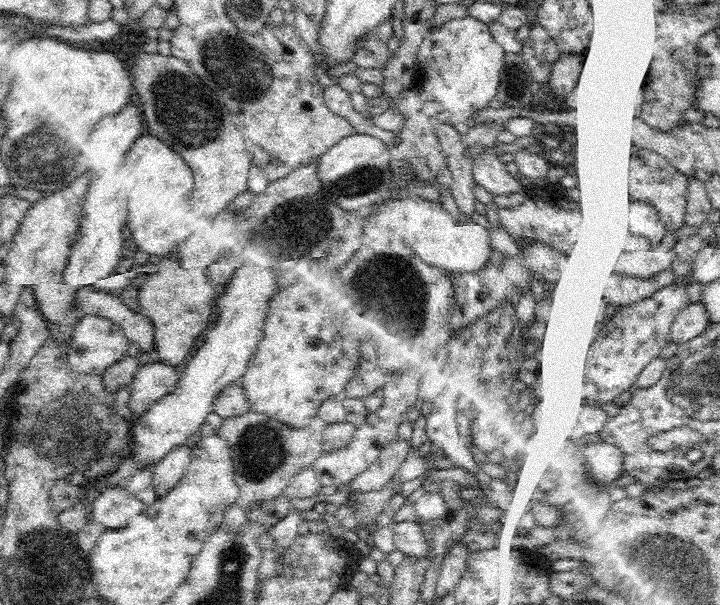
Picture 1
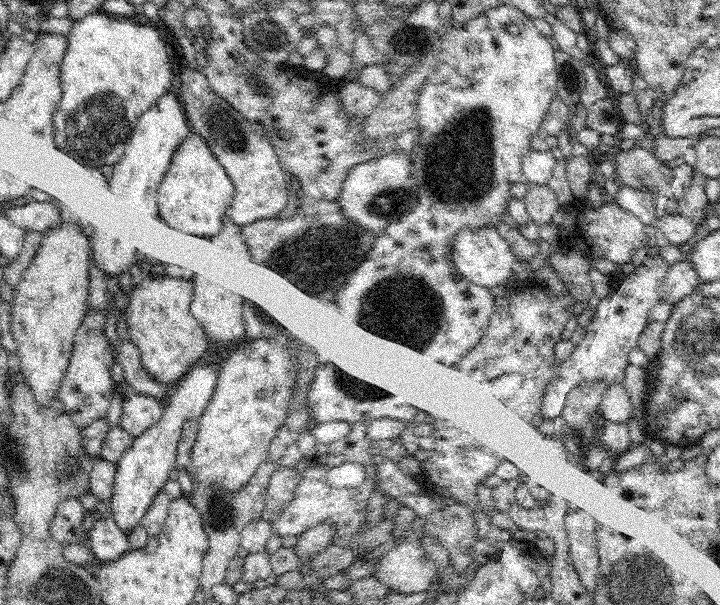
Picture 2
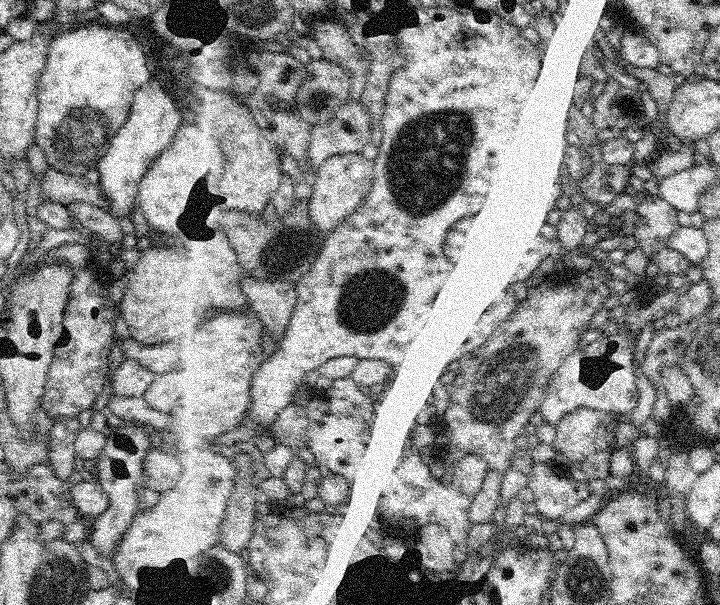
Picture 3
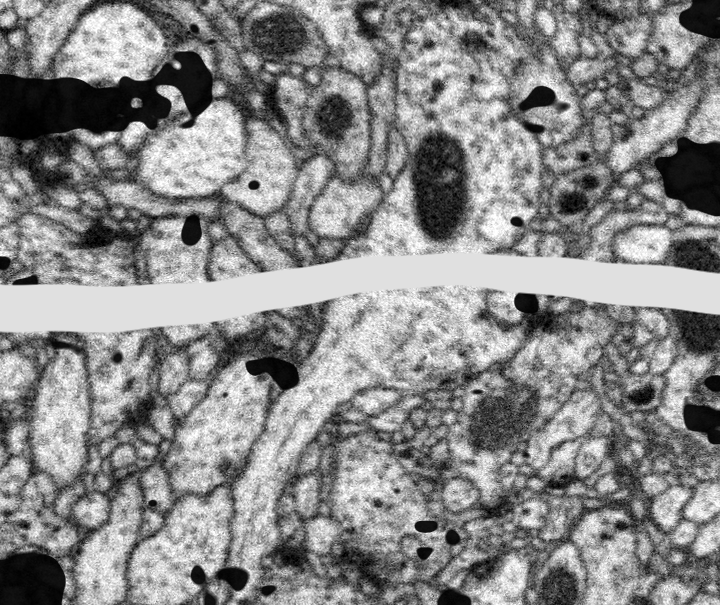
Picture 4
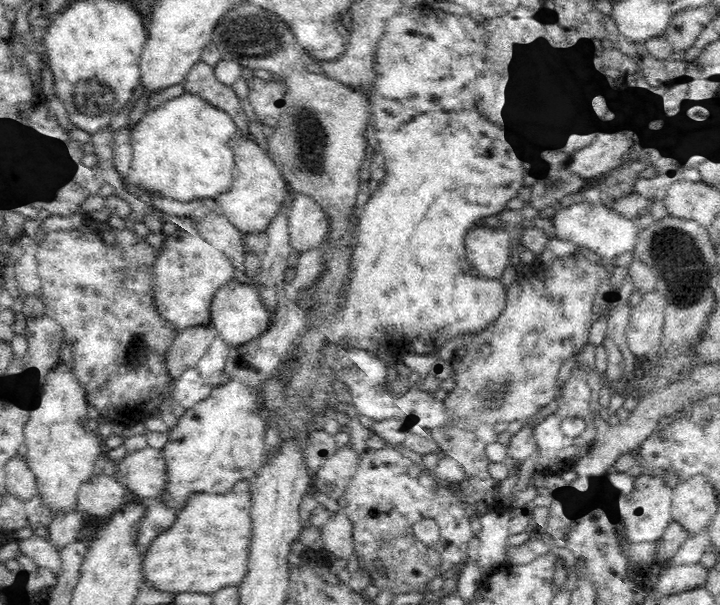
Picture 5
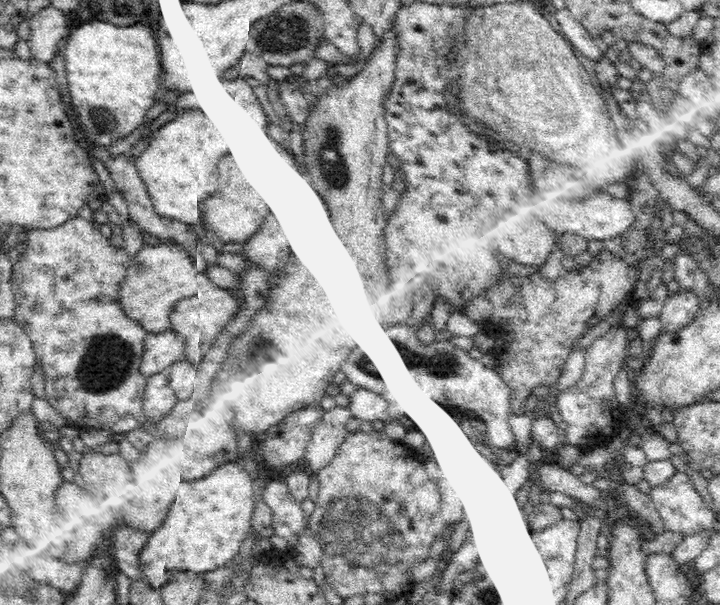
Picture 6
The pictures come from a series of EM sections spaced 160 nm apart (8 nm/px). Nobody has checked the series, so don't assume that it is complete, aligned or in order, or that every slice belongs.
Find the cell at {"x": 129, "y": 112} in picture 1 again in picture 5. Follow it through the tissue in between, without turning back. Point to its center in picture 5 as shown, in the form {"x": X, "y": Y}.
{"x": 182, "y": 26}

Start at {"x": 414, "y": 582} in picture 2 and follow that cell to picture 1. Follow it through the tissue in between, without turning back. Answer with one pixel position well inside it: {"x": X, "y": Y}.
{"x": 407, "y": 536}

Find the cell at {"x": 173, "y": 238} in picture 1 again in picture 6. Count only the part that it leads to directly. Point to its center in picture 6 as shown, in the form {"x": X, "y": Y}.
{"x": 180, "y": 168}

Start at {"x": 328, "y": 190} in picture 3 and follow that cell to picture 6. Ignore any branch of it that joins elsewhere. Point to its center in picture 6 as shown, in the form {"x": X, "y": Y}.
{"x": 271, "y": 247}

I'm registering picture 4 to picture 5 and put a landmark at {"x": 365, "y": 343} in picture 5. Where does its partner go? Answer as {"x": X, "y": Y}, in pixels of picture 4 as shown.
{"x": 388, "y": 364}

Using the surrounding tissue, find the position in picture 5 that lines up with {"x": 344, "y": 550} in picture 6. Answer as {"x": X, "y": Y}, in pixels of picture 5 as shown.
{"x": 372, "y": 563}

